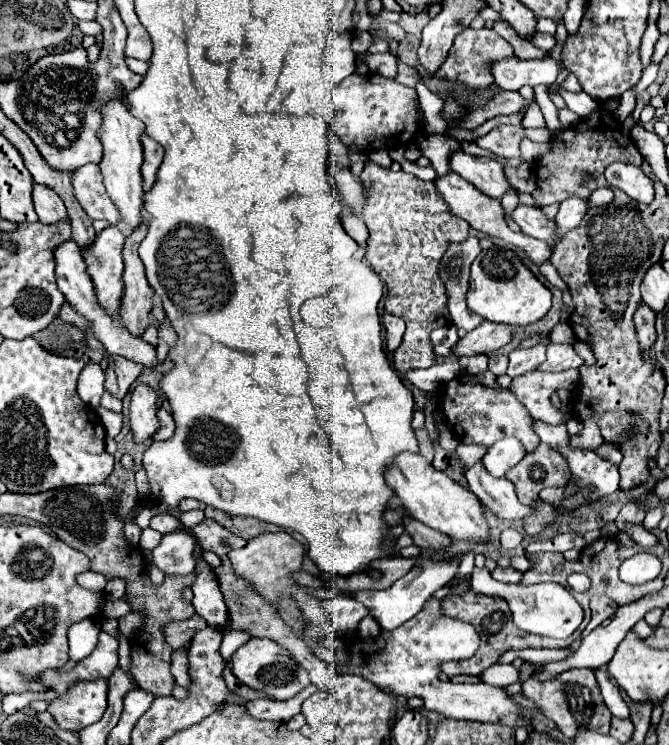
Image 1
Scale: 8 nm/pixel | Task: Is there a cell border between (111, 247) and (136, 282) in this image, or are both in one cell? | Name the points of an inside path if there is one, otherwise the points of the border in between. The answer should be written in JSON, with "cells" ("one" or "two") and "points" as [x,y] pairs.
{"cells":"two","points":[[117,316],[117,311],[120,309],[121,291],[123,289],[123,283],[121,281],[124,269],[122,248],[125,242],[125,238]]}

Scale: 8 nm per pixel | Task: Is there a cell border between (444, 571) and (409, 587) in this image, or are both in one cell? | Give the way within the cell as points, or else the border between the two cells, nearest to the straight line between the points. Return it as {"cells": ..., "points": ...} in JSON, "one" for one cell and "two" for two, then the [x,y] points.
{"cells":"one","points":[[426,578]]}

